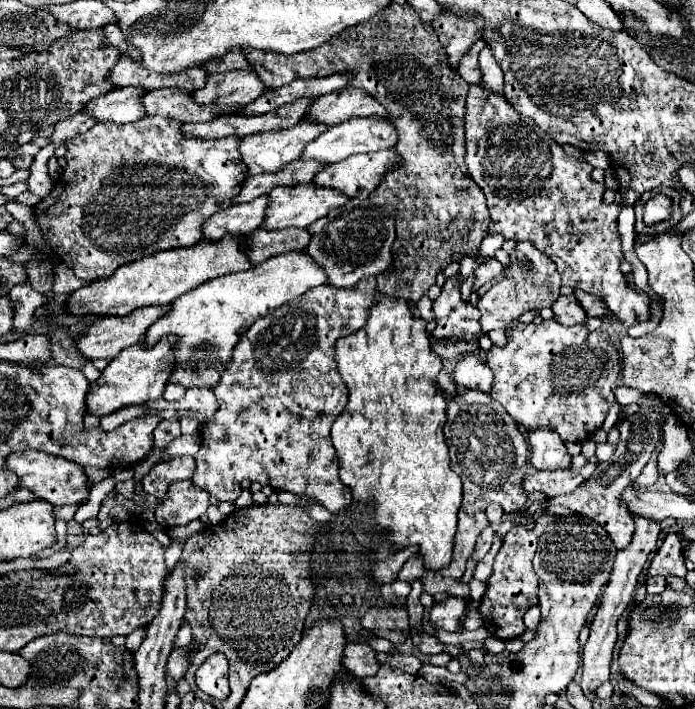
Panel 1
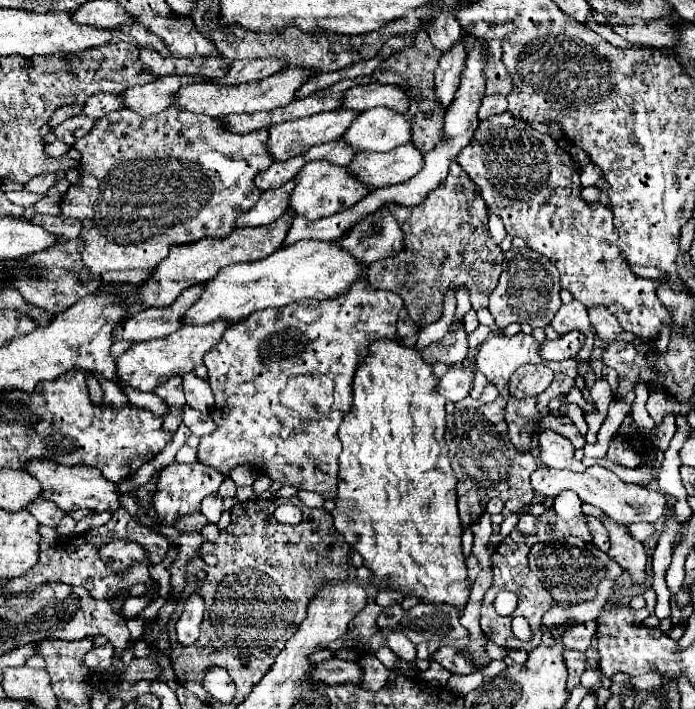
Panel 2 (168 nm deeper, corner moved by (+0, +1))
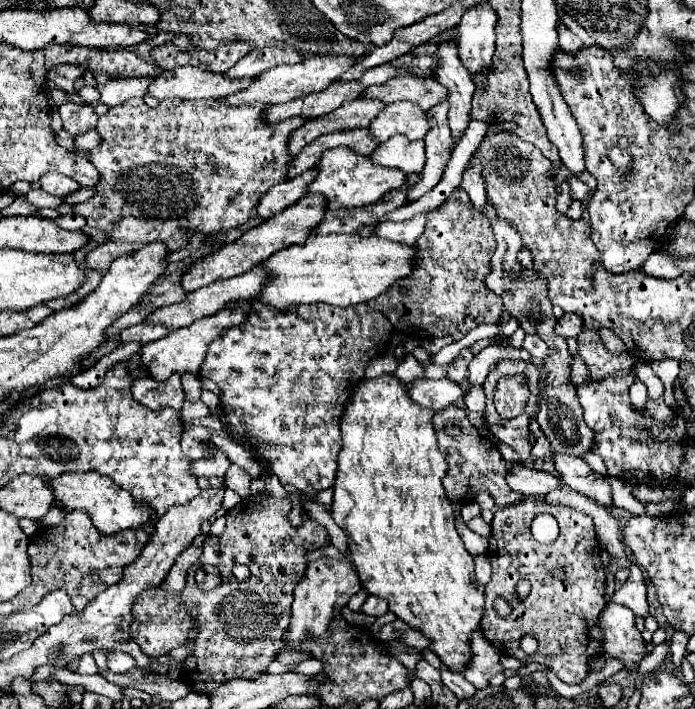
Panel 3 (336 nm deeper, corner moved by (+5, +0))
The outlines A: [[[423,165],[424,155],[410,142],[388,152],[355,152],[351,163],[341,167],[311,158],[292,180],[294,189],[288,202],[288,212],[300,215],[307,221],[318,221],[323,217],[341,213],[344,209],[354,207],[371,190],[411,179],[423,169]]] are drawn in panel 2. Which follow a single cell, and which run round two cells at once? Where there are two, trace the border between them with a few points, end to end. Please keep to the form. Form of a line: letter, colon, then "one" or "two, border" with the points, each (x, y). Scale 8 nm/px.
A: two, border (346, 166), (346, 169), (360, 183), (372, 189)

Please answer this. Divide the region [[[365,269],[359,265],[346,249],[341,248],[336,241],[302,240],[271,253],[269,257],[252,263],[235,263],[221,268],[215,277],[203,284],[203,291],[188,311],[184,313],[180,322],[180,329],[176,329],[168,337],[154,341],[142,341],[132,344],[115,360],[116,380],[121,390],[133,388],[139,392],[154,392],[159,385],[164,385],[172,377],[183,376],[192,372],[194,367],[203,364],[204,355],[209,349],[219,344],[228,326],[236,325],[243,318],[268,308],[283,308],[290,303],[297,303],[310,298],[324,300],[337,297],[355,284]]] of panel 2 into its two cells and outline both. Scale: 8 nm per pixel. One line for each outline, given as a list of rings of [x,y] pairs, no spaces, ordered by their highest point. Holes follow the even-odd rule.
[[[302,240],[252,263],[235,263],[221,268],[215,277],[203,284],[203,291],[188,311],[180,326],[208,325],[224,320],[228,326],[268,308],[283,308],[310,298],[324,300],[337,297],[355,284],[365,269],[336,241]]]
[[[217,320],[208,325],[180,326],[168,337],[154,341],[142,341],[132,344],[115,360],[116,380],[121,390],[133,388],[139,392],[154,392],[159,385],[164,385],[172,377],[183,376],[192,372],[194,367],[203,364],[204,355],[209,349],[219,344],[228,325],[224,320]]]

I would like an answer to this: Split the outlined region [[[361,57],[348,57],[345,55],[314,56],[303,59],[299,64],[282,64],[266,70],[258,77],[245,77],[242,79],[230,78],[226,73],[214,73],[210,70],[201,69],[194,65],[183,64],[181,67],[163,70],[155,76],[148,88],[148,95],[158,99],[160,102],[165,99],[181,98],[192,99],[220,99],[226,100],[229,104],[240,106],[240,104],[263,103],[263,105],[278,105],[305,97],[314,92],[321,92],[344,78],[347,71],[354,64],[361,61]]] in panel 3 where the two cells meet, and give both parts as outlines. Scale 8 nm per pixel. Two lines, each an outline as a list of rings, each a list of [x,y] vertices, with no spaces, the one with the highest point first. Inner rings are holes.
[[[332,55],[332,56],[314,56],[303,59],[299,64],[282,64],[266,70],[257,77],[257,80],[252,82],[251,86],[248,86],[241,92],[231,94],[223,100],[226,100],[229,104],[234,106],[240,106],[240,104],[255,104],[255,102],[263,103],[263,105],[278,105],[294,100],[300,97],[305,97],[308,94],[314,92],[321,92],[337,82],[338,79],[344,78],[347,71],[354,64],[361,61],[361,57],[348,57],[345,55]]]
[[[183,64],[173,69],[161,69],[161,74],[155,76],[147,94],[160,102],[172,98],[224,99],[251,86],[254,80],[257,80],[257,77],[230,78],[226,73],[214,73],[194,65]]]

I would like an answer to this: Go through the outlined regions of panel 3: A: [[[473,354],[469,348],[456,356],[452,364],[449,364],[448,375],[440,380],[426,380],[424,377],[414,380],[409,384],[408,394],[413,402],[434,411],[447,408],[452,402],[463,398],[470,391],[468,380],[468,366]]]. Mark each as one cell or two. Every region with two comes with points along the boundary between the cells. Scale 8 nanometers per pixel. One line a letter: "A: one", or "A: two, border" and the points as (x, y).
A: two, border (446, 377), (453, 380), (465, 394)

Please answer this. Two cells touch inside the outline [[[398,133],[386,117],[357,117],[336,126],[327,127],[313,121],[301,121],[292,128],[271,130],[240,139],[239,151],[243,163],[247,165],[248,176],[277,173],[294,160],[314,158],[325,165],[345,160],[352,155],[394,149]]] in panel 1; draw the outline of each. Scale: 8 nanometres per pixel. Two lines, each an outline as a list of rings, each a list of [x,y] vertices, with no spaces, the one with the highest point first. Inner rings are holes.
[[[357,117],[342,122],[342,124],[328,127],[327,131],[323,131],[323,134],[320,134],[318,138],[304,146],[302,158],[314,158],[316,161],[322,161],[325,165],[330,165],[352,155],[378,152],[388,148],[394,149],[396,142],[398,142],[397,130],[386,117]]]
[[[301,121],[292,128],[266,131],[240,139],[239,151],[243,163],[247,165],[248,176],[280,172],[284,166],[293,164],[294,160],[302,157],[304,146],[318,138],[327,129],[327,125],[320,125],[313,121]]]

